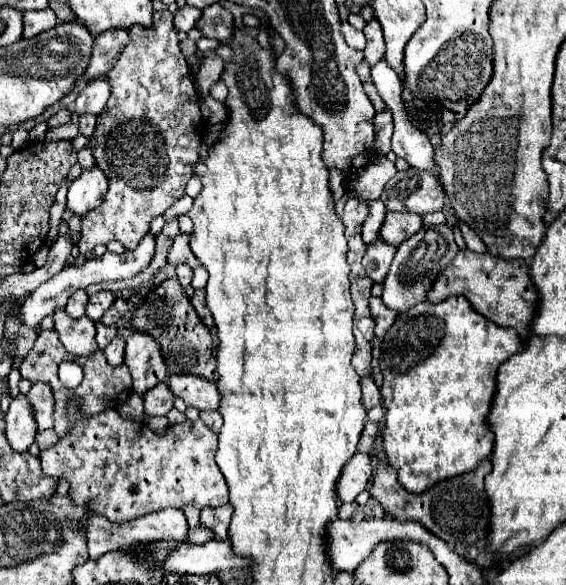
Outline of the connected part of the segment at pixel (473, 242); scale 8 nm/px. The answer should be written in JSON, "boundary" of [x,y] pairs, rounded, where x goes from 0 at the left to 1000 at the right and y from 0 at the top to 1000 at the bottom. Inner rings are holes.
{"boundary":[[[813,381],[813,395],[816,395],[820,412],[823,412],[823,422],[827,422],[830,429],[837,429],[837,432],[859,432],[859,429],[862,429],[862,426],[859,426],[859,415],[855,415],[827,385]]]}

